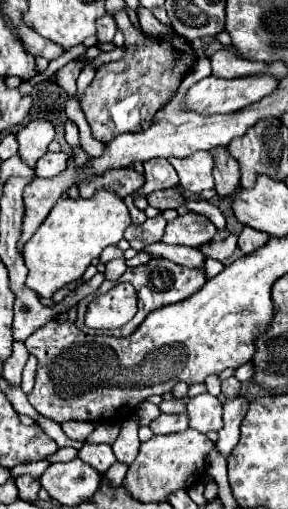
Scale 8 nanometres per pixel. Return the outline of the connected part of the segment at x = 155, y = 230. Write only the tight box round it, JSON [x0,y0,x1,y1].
[125,215,167,251]

